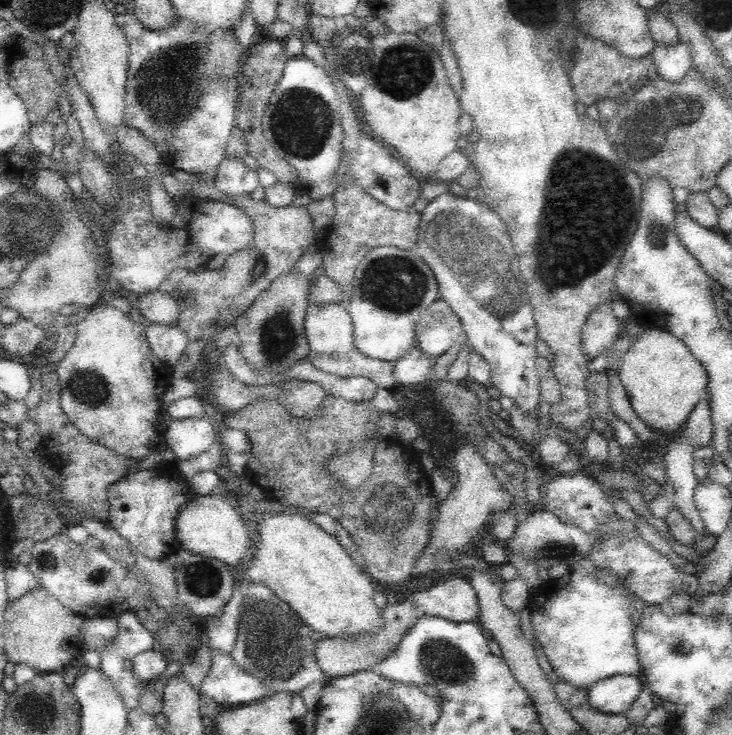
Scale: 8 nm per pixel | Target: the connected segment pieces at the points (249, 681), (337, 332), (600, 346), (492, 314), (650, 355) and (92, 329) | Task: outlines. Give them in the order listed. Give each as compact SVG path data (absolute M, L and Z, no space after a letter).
M212 650L211 660L212 667L200 684L199 694L210 696L220 707L227 704L248 705L270 694L264 681L240 669L230 653Z
M310 299L304 330L312 353L346 354L354 344L353 323L342 302L313 302Z
M610 302L600 304L590 313L580 332L582 351L586 359L592 361L596 356L606 354L614 340L619 338L619 333L620 324L615 314L612 313Z
M444 191L440 196L431 200L421 212L416 248L419 248L419 252L421 252L425 263L428 264L432 269L432 272L435 274L436 280L438 281L438 290L440 291L441 299L445 303L448 303L450 308L459 317L463 327L463 332L468 337L467 344L489 364L490 382L494 384L502 395L514 399L515 405L518 406L519 409L522 409L522 412L528 413L528 415L537 416L535 412L537 411L538 405L541 403L539 395L539 371L537 370L537 364L535 363L538 356L536 345L539 338L537 335L537 327L535 326L533 310L528 298L526 281L522 278L520 267L518 266L518 257L504 221L502 221L500 216L498 216L496 212L492 211L486 203L480 203L479 201L468 197L458 198L458 196L456 196L456 192Z
M643 329L620 356L617 371L636 414L659 432L676 430L686 422L696 404L710 400L707 370L667 329Z
M97 303L82 311L76 320L74 344L58 360L56 372L61 386L60 404L71 424L91 441L100 442L137 463L151 454L152 446L155 445L152 438L157 436L156 421L162 410L162 396L173 376L172 368L168 368L152 354L144 332L136 332L138 324L132 317L114 306Z

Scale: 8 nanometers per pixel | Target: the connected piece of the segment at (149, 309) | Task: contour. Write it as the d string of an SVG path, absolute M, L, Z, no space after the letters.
M156 289L139 295L138 308L140 316L151 324L176 326L179 312L176 301L168 294Z

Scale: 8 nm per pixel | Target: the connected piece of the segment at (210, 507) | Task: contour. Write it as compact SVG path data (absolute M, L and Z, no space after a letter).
M193 494L188 502L180 506L176 520L176 535L183 553L208 556L230 564L234 570L238 570L240 560L249 555L253 548L253 540L250 539L244 517L228 504L228 500L215 494Z

